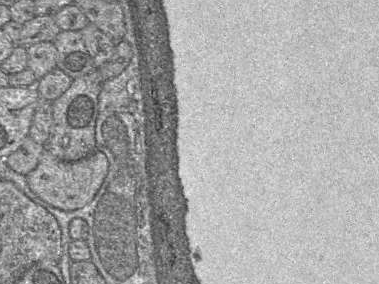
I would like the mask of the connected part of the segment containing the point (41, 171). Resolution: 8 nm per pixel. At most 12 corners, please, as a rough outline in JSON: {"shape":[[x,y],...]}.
{"shape":[[44,150],[26,178],[64,212],[84,208],[107,175],[99,151],[67,162]]}

